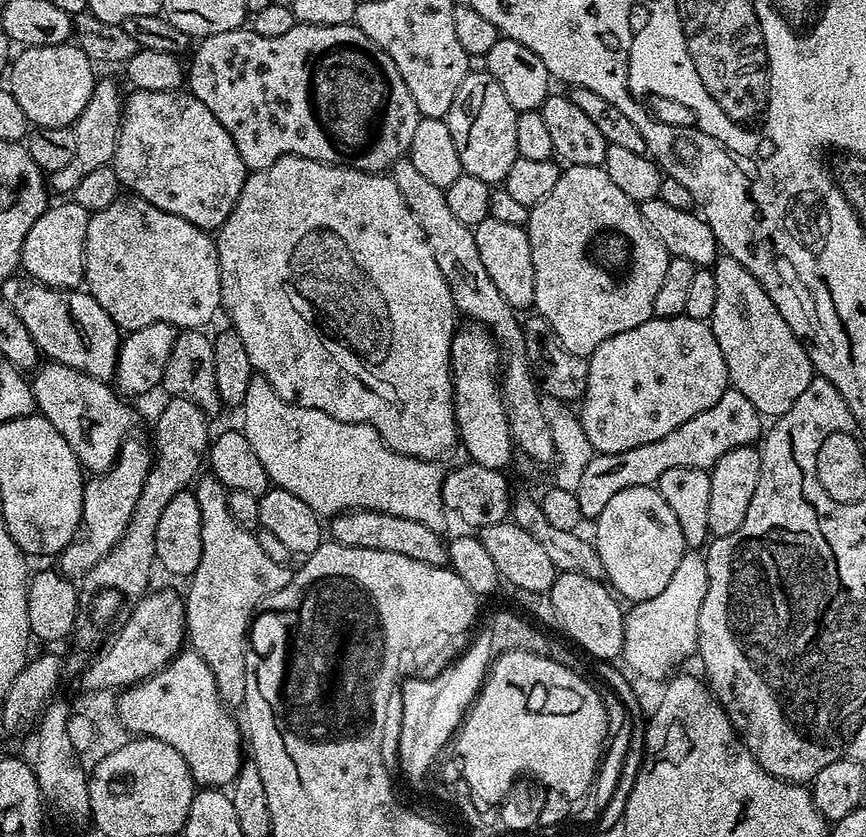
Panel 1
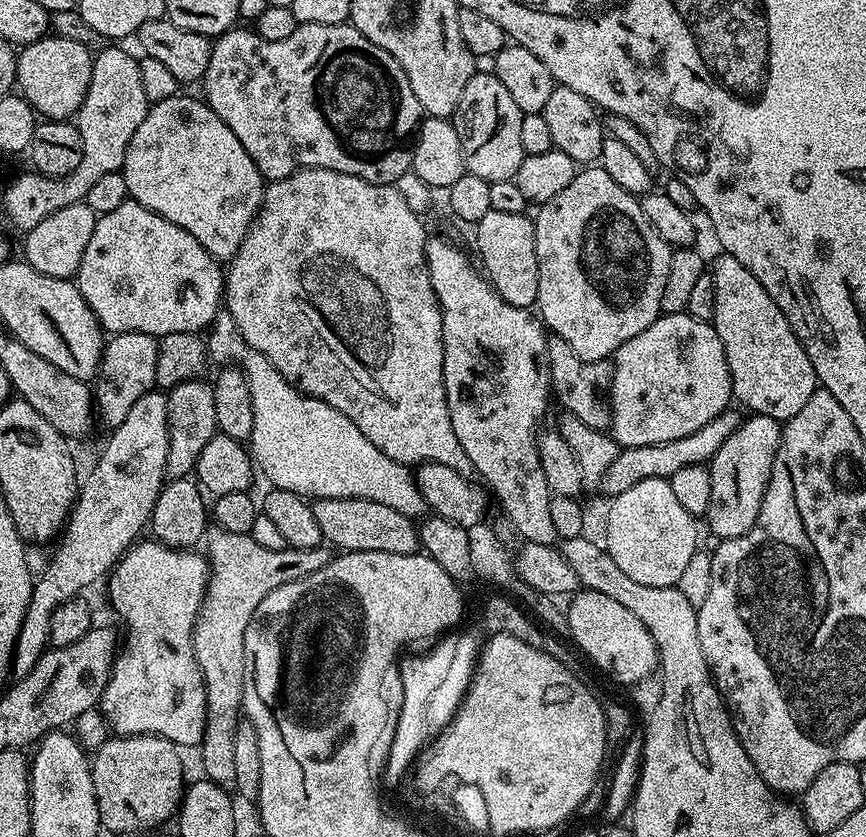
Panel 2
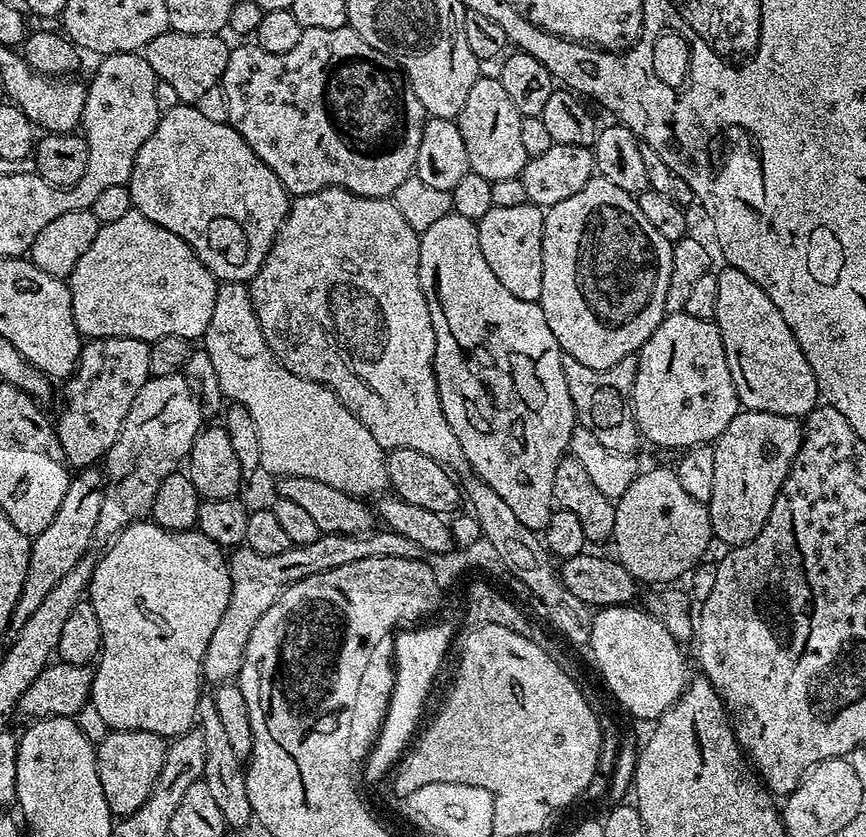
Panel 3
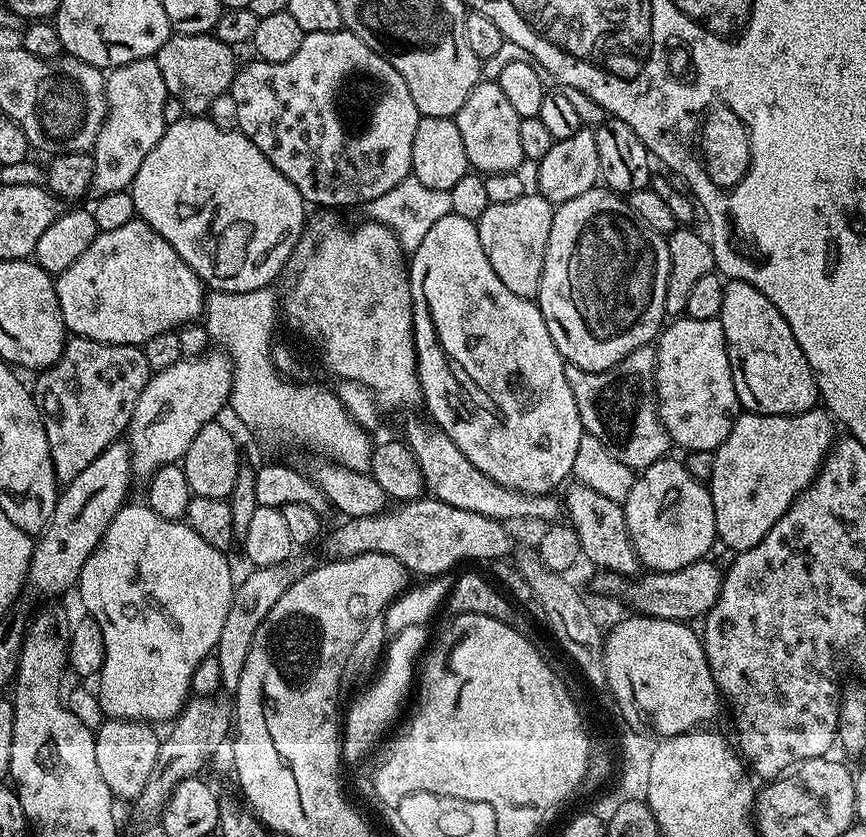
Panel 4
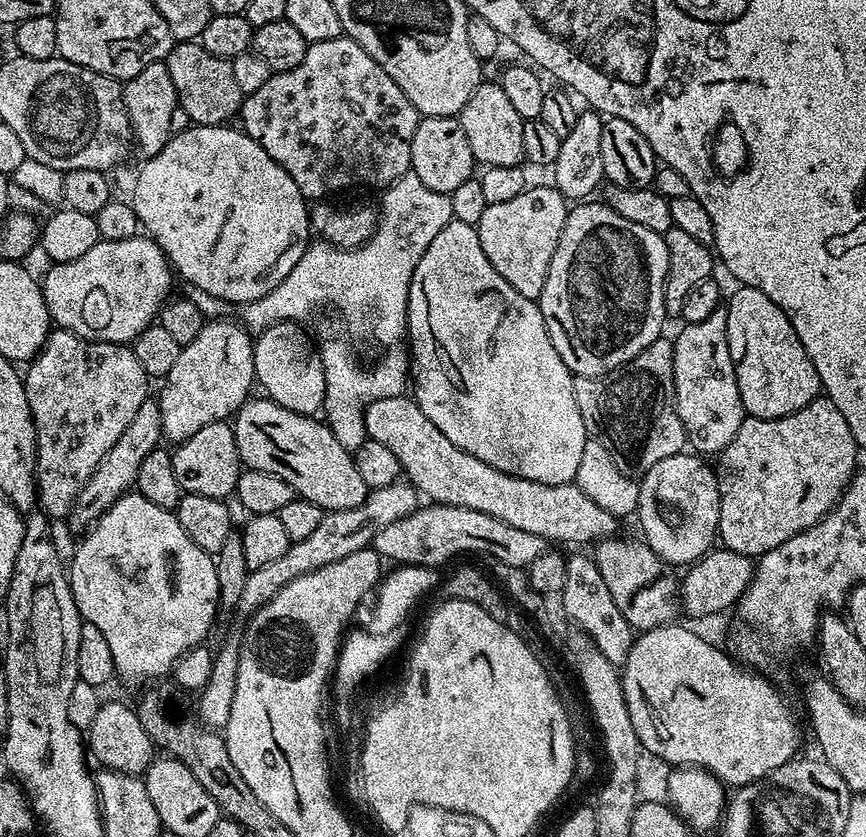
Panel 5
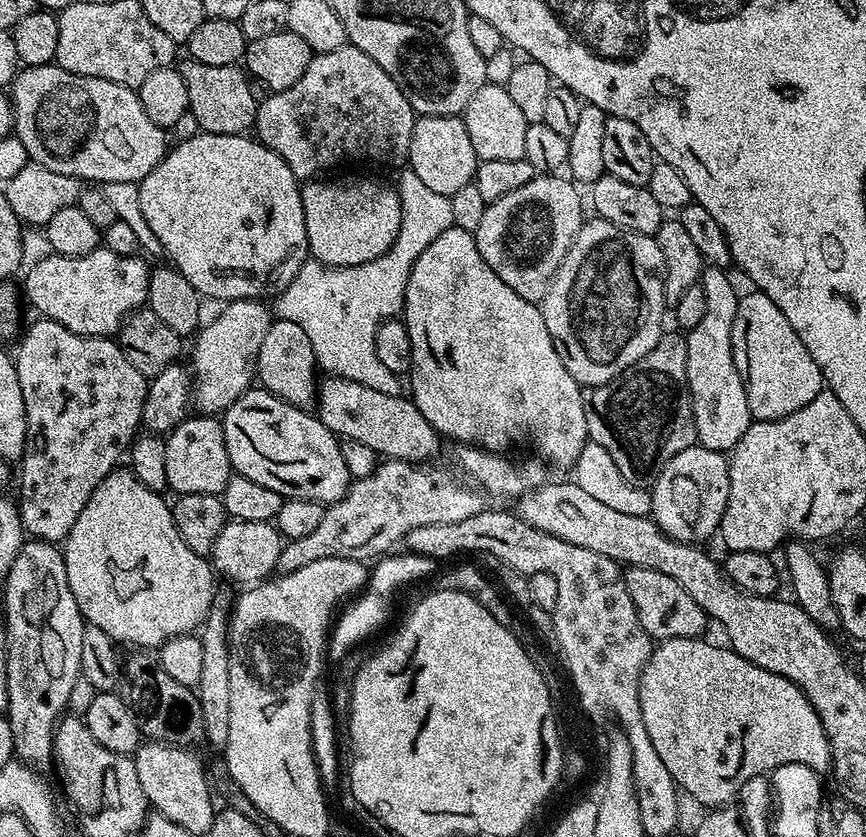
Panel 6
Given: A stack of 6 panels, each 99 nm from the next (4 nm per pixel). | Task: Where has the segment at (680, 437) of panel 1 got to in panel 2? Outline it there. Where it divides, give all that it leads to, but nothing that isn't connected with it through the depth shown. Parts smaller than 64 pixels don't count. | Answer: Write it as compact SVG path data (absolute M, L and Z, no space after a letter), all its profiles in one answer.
M725 410L722 414L718 414L718 418L706 422L706 426L702 426L702 430L694 430L694 434L686 434L682 438L674 438L670 442L658 442L650 446L621 450L618 458L614 458L614 462L610 462L610 470L606 470L606 474L602 478L605 497L611 498L622 494L626 490L630 490L630 486L638 486L638 482L642 482L646 478L668 480L673 478L672 476L678 475L683 468L692 468L695 464L707 465L712 456L718 454L718 450L722 450L722 442L726 442L726 438L730 438L730 434L734 434L734 430L738 430L742 416L741 413L732 411Z

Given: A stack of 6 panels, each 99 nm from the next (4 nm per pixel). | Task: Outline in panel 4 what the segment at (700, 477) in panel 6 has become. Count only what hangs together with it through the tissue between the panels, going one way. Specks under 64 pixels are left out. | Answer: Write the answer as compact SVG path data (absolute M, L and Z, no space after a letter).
M673 458L656 460L637 475L630 494L623 500L624 517L628 527L628 537L645 569L654 572L673 572L690 566L696 560L703 560L709 555L712 543L717 543L716 523L714 522L714 502L707 483L692 477L692 472L684 464Z

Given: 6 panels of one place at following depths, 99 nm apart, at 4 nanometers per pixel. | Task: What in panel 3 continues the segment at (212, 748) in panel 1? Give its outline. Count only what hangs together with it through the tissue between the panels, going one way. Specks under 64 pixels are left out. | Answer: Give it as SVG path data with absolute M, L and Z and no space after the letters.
M137 522L130 525L119 536L115 537L108 546L108 553L101 560L97 559L95 561L92 581L88 584L86 593L87 599L91 600L94 606L94 614L98 614L98 626L102 630L102 647L92 677L90 702L98 710L109 730L153 732L165 738L183 736L197 723L196 707L199 706L202 695L200 684L202 685L206 646L210 642L210 634L214 634L214 626L218 626L218 622L222 620L222 614L226 610L228 599L232 593L232 579L228 573L225 549L214 542L210 542L210 538L206 538L201 532L195 530L191 532L171 532L165 528L159 528L151 522Z

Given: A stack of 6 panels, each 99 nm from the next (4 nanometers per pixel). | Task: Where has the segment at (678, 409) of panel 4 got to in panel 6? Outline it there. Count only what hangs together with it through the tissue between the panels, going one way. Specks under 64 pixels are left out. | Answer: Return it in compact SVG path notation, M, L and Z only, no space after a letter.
M705 267L699 284L706 290L706 314L702 317L702 322L698 322L698 326L694 326L687 333L688 345L686 346L686 378L694 410L696 439L699 447L725 454L731 453L733 446L742 438L742 434L746 434L748 427L754 423L750 406L746 402L744 383L734 366L732 331L734 330L734 314L738 314L740 296L728 275L729 273L723 268Z

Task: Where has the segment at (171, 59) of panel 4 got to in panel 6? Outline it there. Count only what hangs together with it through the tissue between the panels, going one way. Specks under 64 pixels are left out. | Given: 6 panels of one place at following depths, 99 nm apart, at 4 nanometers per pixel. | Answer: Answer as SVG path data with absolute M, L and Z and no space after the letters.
M191 58L179 65L182 82L186 82L188 110L198 118L201 132L210 134L230 134L239 136L247 133L255 125L258 96L252 93L253 81L243 67L206 66L206 62L198 62Z

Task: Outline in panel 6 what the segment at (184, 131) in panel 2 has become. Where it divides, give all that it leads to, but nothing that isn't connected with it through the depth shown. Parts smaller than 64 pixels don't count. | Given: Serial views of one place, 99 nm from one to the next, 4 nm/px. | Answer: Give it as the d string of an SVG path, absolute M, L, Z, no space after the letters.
M201 131L194 138L173 143L164 153L162 162L158 162L158 166L154 166L154 170L150 170L150 174L146 174L146 178L139 183L142 213L148 227L154 230L154 235L164 247L164 256L171 266L176 268L191 286L208 284L208 280L220 280L220 260L280 260L280 256L288 252L288 244L296 244L296 248L300 248L300 244L308 244L306 218L302 214L301 187L301 181L296 180L294 174L290 174L290 166L286 166L286 162L282 162L282 158L278 158L274 150L270 150L251 135L231 136Z

